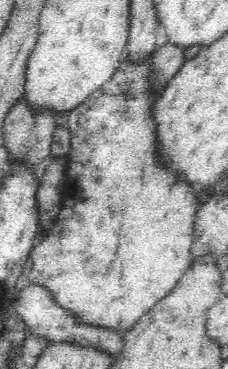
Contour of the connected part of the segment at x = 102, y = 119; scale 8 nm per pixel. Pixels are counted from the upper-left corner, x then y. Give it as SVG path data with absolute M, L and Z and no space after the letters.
M153 52L144 57L131 59L124 55L113 73L113 76L102 84L91 96L81 104L75 105L67 113L67 126L71 133L70 151L67 153L66 172L63 183L62 207L56 216L52 227L47 230L43 240L35 243L31 254L28 256L22 268L22 274L27 276L31 283L37 283L51 291L53 299L75 313L75 317L83 319L93 325L103 325L107 328L121 332L129 328L135 321L146 313L159 299L167 296L167 293L179 282L185 269L191 263L191 247L194 238L194 222L196 212L202 199L199 197L193 185L187 181L178 170L167 167L167 163L161 157L161 143L157 139L157 119L153 115L153 106L159 100L160 94L155 89L155 83L151 81L153 76Z

